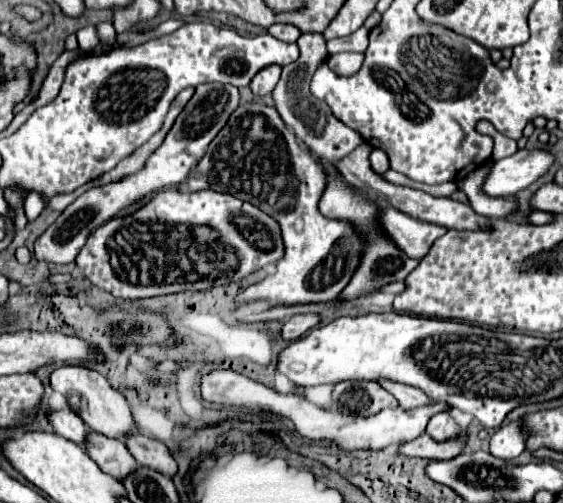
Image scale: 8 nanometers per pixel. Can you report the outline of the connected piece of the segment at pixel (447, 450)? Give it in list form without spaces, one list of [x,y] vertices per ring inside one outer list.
[[[426,432],[422,436],[418,436],[412,442],[406,442],[400,452],[406,456],[418,456],[418,458],[428,458],[428,460],[452,460],[454,456],[462,454],[466,446],[466,438],[458,436],[454,440],[444,440],[444,442],[436,442],[432,440],[432,436],[428,436]]]

